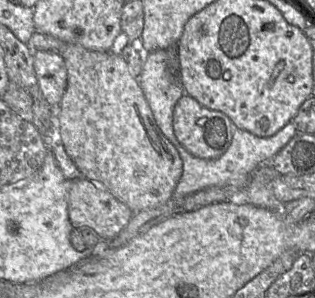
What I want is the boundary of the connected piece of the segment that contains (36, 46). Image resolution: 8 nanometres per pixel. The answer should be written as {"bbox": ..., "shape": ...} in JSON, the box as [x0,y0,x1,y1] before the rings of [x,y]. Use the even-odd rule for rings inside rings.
{"bbox":[28,31,182,213],"shape":[[[40,31],[33,33],[28,45],[32,50],[56,52],[64,59],[67,86],[56,108],[56,137],[80,171],[81,177],[106,189],[133,213],[153,209],[170,201],[182,174],[182,159],[157,125],[138,77],[131,73],[122,56],[111,50],[89,50]]]}

